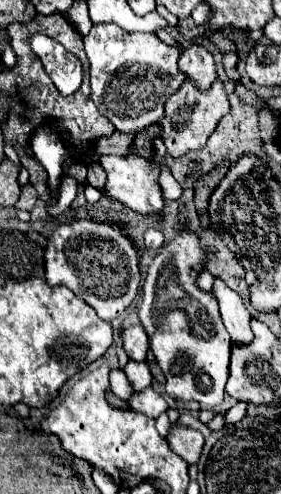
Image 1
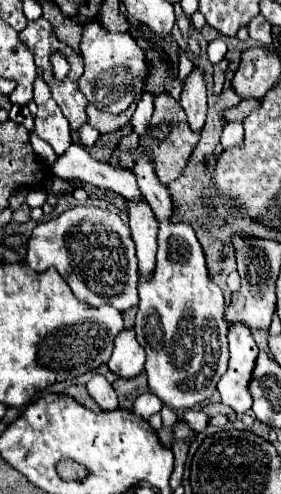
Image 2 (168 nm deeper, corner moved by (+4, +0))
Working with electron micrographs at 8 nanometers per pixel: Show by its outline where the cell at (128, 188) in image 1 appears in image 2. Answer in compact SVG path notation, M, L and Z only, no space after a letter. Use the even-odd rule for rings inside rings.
M144 198L126 200L126 208L128 208L128 226L132 232L132 240L136 244L140 276L148 278L156 262L158 218L154 218L154 212L150 210L150 204Z

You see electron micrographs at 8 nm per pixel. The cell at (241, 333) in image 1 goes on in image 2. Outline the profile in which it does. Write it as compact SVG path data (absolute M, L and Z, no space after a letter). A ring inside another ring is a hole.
M238 324L230 326L228 342L230 342L228 372L220 378L218 392L222 396L222 404L230 406L238 414L244 414L252 408L248 380L254 368L254 360L258 356L258 346L252 338L252 332L246 330L246 326Z

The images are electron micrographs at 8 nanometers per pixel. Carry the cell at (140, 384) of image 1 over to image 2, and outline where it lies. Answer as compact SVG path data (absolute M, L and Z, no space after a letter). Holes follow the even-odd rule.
M140 394L132 404L132 412L142 418L150 418L152 414L160 412L160 408L162 408L162 400L154 394Z

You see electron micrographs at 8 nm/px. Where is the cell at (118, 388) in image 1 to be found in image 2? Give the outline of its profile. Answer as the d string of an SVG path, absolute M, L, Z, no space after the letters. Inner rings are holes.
M94 374L86 386L88 386L90 396L96 400L96 404L98 404L102 410L116 410L116 408L118 408L116 392L114 392L112 384L106 380L106 376Z

